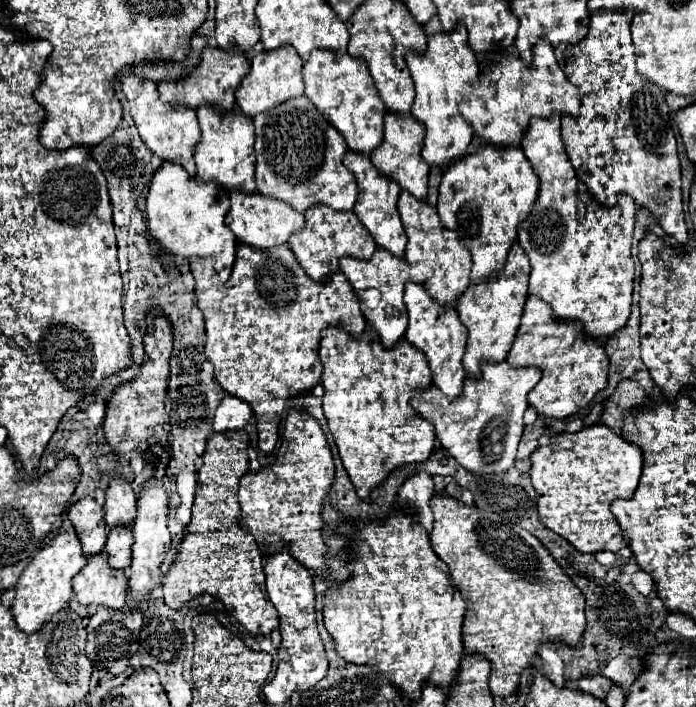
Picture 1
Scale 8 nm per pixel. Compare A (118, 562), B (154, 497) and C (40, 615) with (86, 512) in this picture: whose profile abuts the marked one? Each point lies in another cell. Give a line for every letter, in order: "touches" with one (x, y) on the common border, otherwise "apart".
A: touches (106, 539)
B: apart
C: touches (80, 543)

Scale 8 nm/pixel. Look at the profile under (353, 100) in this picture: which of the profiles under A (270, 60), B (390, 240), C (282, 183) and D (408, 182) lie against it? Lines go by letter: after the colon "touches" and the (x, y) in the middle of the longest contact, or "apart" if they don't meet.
A: touches (302, 77)
B: touches (358, 152)
C: touches (327, 120)
D: touches (382, 134)

